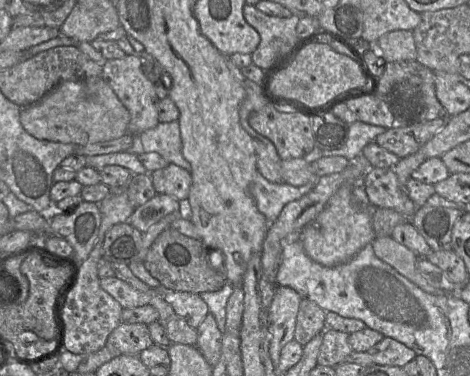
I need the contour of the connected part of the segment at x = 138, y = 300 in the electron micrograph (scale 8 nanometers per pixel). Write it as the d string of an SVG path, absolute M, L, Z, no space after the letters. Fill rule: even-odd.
M116 277L100 279L100 286L111 295L123 309L149 305L150 300L155 295L162 295L159 290L152 288L147 292L140 292Z

